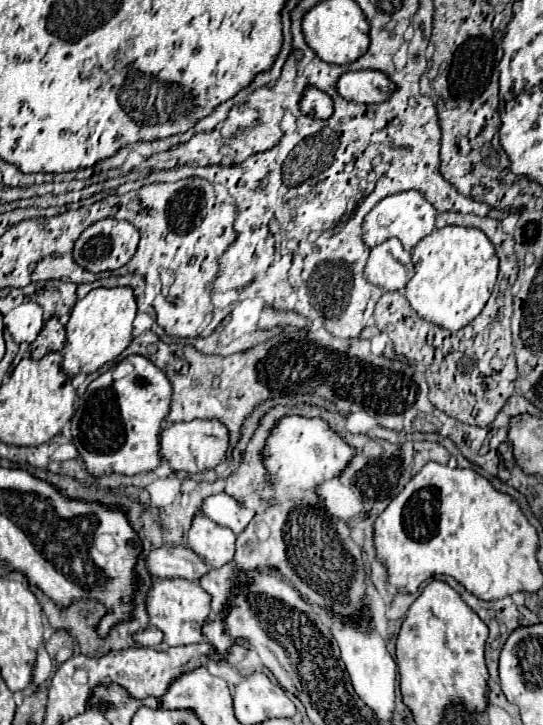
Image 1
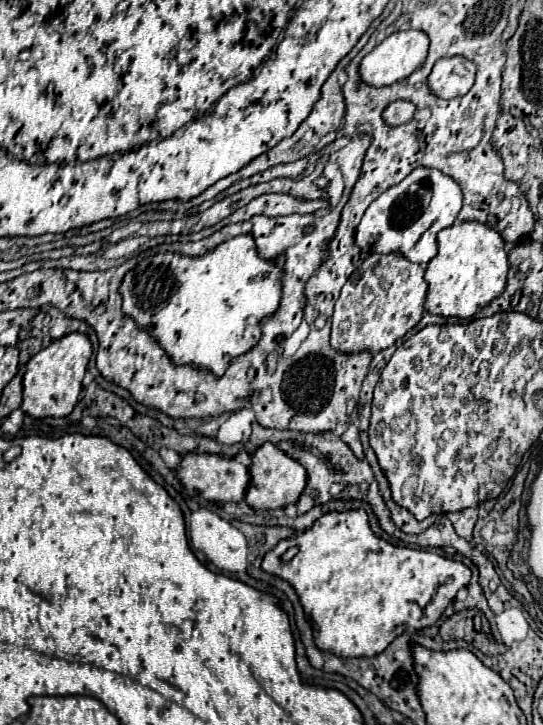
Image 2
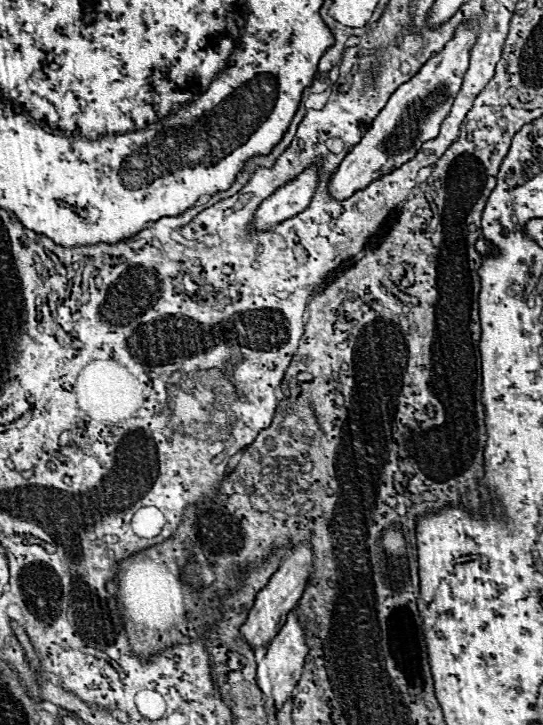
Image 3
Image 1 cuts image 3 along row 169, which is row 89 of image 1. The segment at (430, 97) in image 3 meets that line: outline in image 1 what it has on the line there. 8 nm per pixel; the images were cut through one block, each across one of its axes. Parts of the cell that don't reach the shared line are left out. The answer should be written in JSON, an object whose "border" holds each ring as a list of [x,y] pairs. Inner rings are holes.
{"border":[[[358,70],[340,76],[336,88],[338,94],[346,100],[360,102],[360,104],[380,104],[392,96],[396,84],[384,72]]]}

